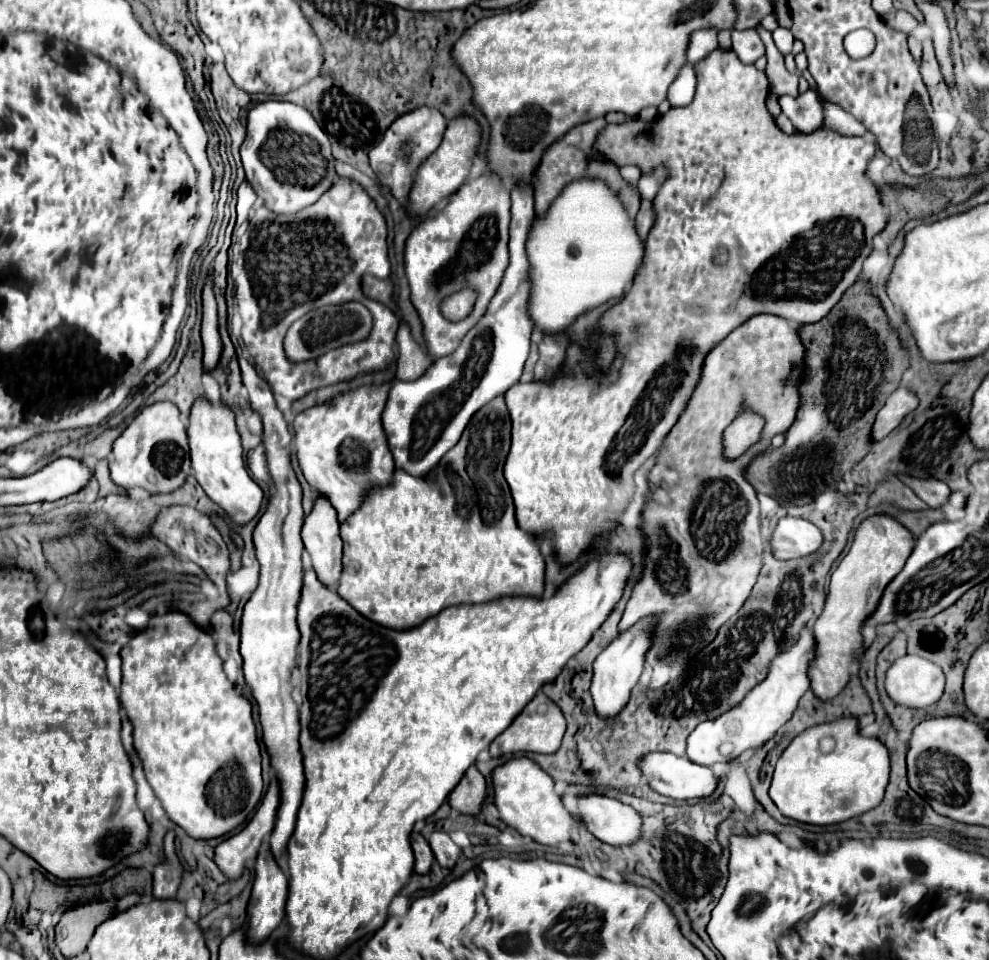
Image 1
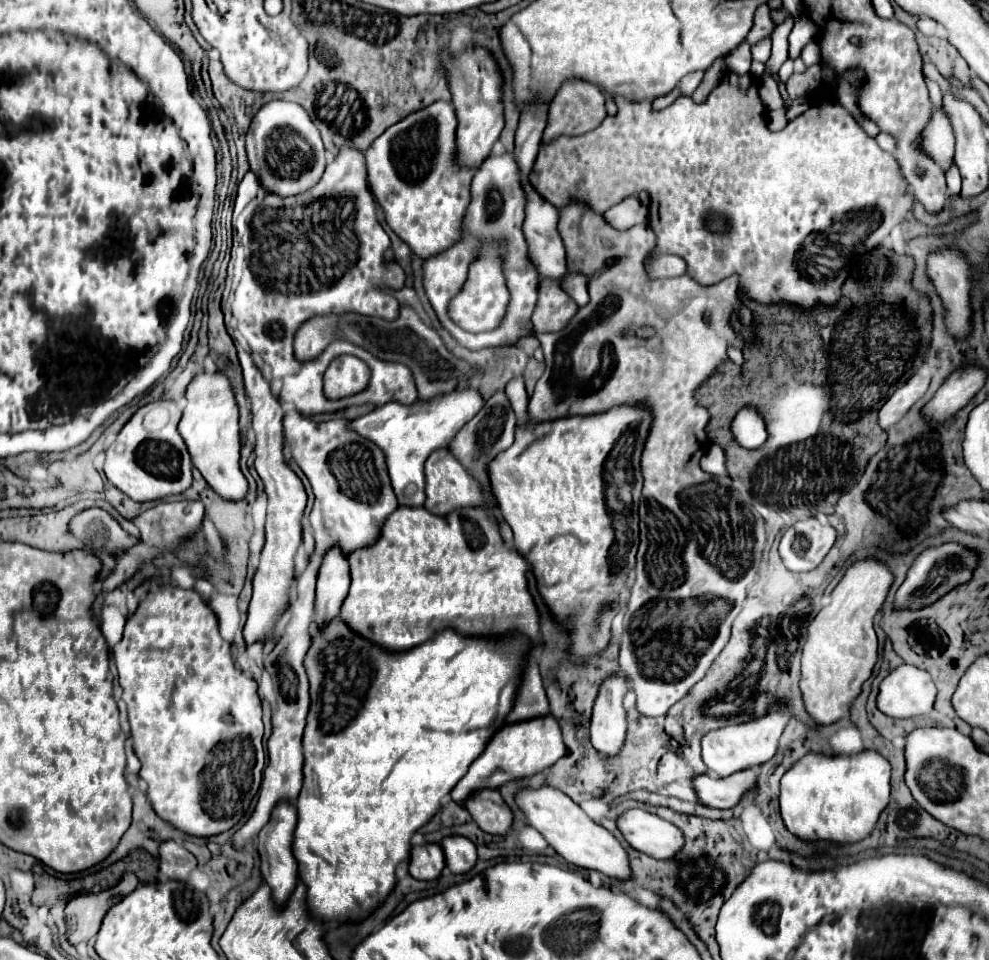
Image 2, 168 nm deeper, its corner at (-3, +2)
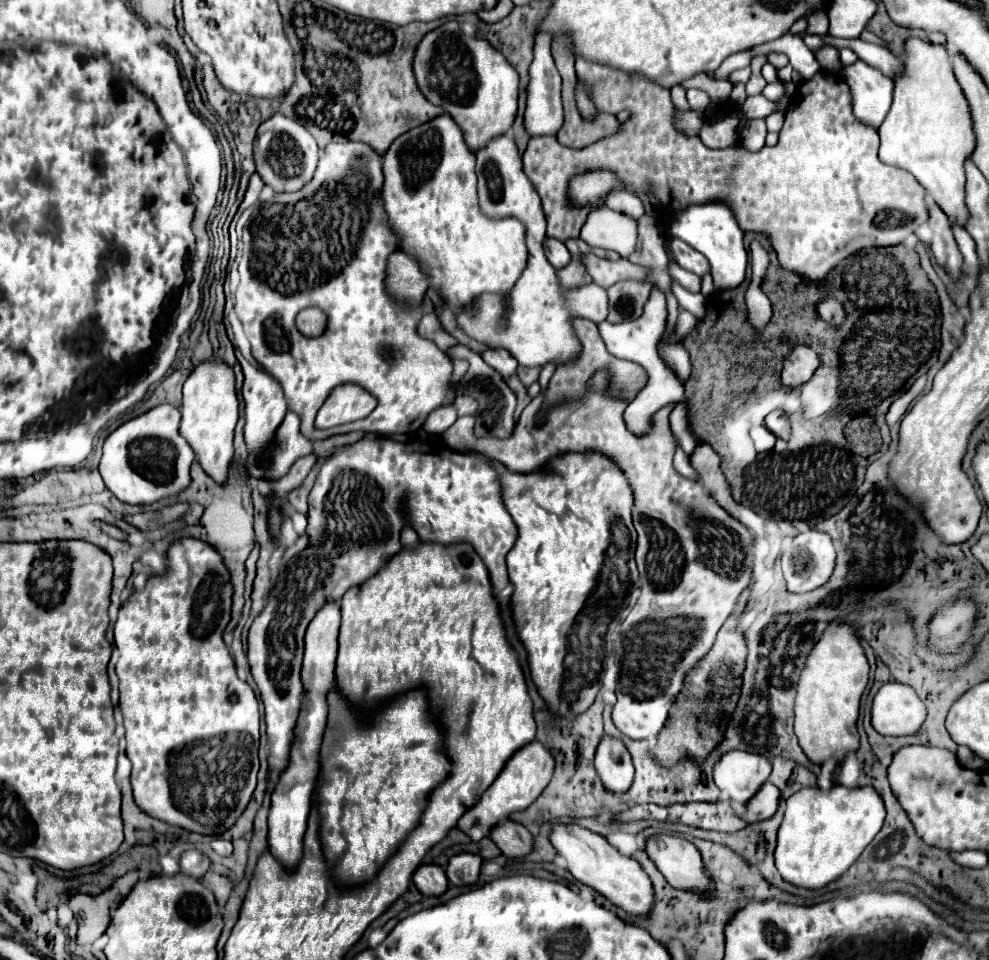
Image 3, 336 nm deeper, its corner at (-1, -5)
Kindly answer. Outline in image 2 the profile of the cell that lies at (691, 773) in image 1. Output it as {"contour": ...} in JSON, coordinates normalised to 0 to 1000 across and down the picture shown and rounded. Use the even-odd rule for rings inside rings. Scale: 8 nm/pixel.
{"contour":[[[761,799],[761,801],[741,805],[739,809],[733,811],[707,807],[701,811],[701,818],[711,839],[725,841],[725,843],[741,843],[751,832],[753,826],[765,822],[765,809],[767,809],[767,801]]]}

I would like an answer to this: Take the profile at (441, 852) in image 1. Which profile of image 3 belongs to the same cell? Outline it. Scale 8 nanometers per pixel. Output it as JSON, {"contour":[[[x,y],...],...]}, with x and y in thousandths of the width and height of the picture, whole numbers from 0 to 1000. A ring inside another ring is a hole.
{"contour":[[[466,888],[454,894],[454,900],[450,904],[452,915],[458,923],[474,923],[480,921],[484,915],[484,904],[486,904],[488,894],[482,890]]]}

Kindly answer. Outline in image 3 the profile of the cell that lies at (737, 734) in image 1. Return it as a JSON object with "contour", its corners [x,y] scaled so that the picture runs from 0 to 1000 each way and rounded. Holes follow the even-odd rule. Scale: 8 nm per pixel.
{"contour":[[[737,781],[729,785],[721,798],[723,817],[747,838],[755,838],[778,806],[780,790],[757,781]]]}

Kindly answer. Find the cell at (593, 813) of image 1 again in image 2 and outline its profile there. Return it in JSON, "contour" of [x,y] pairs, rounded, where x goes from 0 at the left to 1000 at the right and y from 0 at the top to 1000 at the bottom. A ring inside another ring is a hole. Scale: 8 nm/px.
{"contour":[[[638,843],[630,847],[624,859],[636,880],[656,893],[676,895],[680,893],[680,889],[687,889],[693,880],[689,864],[648,843]]]}

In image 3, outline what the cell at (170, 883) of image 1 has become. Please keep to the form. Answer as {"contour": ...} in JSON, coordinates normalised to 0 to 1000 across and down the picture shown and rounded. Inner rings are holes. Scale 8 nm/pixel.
{"contour":[[[189,885],[183,890],[181,902],[183,902],[185,910],[189,910],[193,915],[203,915],[211,904],[211,896],[201,885]]]}

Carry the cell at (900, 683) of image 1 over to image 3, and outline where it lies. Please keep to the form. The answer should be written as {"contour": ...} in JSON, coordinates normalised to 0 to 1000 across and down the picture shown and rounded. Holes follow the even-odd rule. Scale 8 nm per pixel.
{"contour":[[[897,710],[883,729],[883,758],[893,767],[925,765],[937,748],[937,738],[919,713]]]}

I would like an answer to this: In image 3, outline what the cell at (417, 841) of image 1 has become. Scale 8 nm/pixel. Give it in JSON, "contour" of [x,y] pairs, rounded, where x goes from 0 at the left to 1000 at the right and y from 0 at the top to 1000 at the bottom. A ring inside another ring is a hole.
{"contour":[[[426,900],[418,910],[418,921],[428,933],[444,933],[452,927],[452,913],[444,900]]]}

